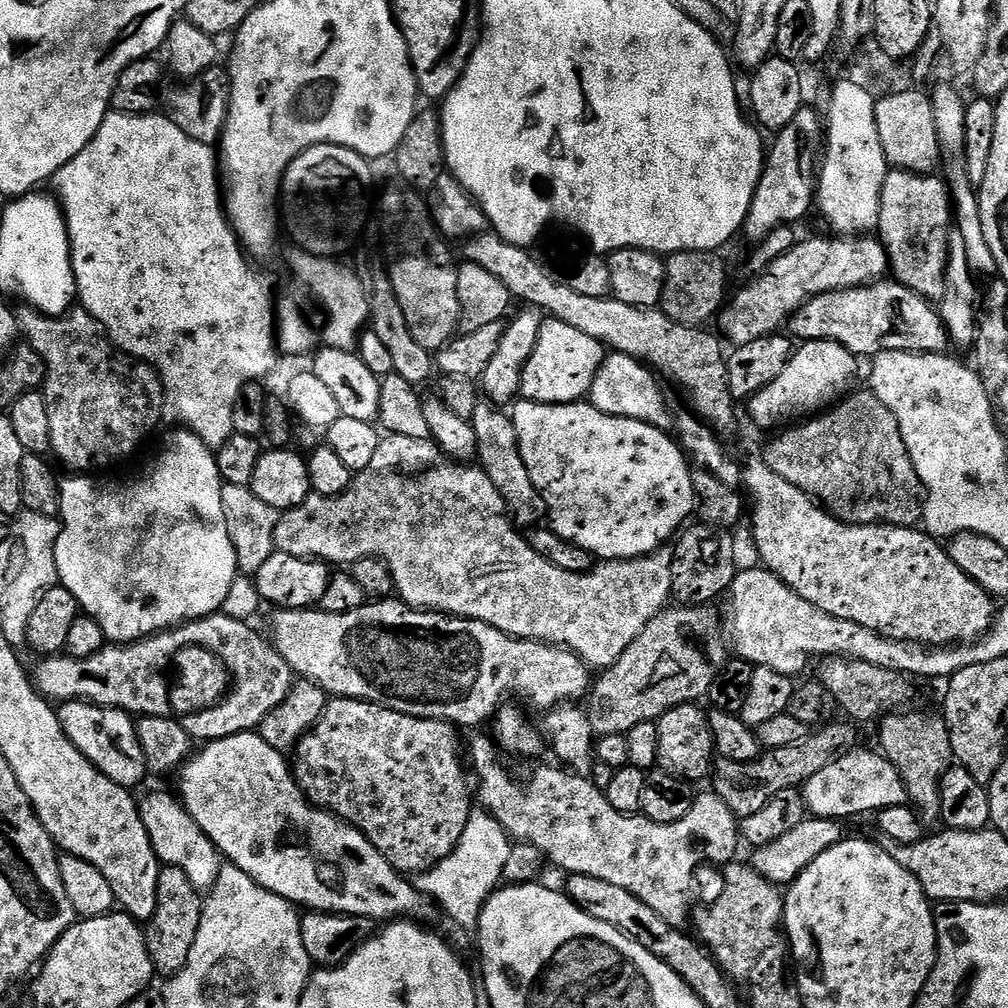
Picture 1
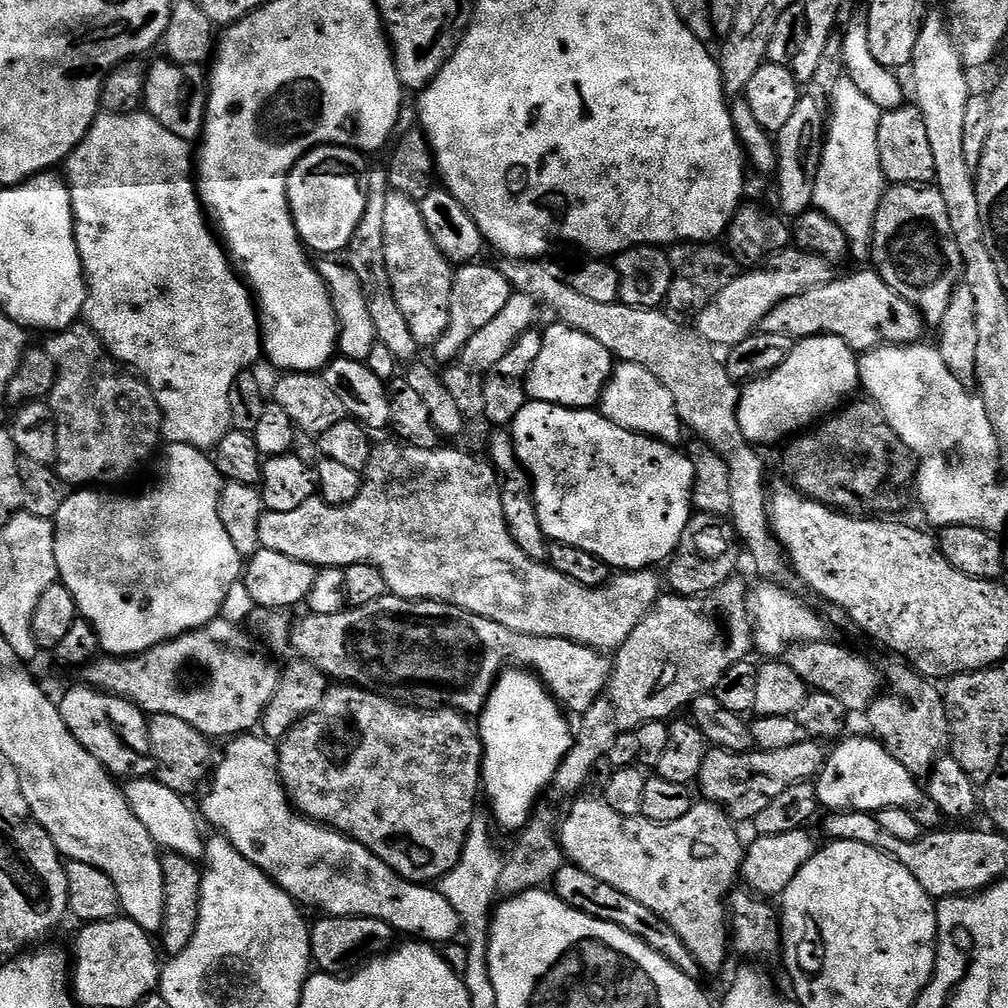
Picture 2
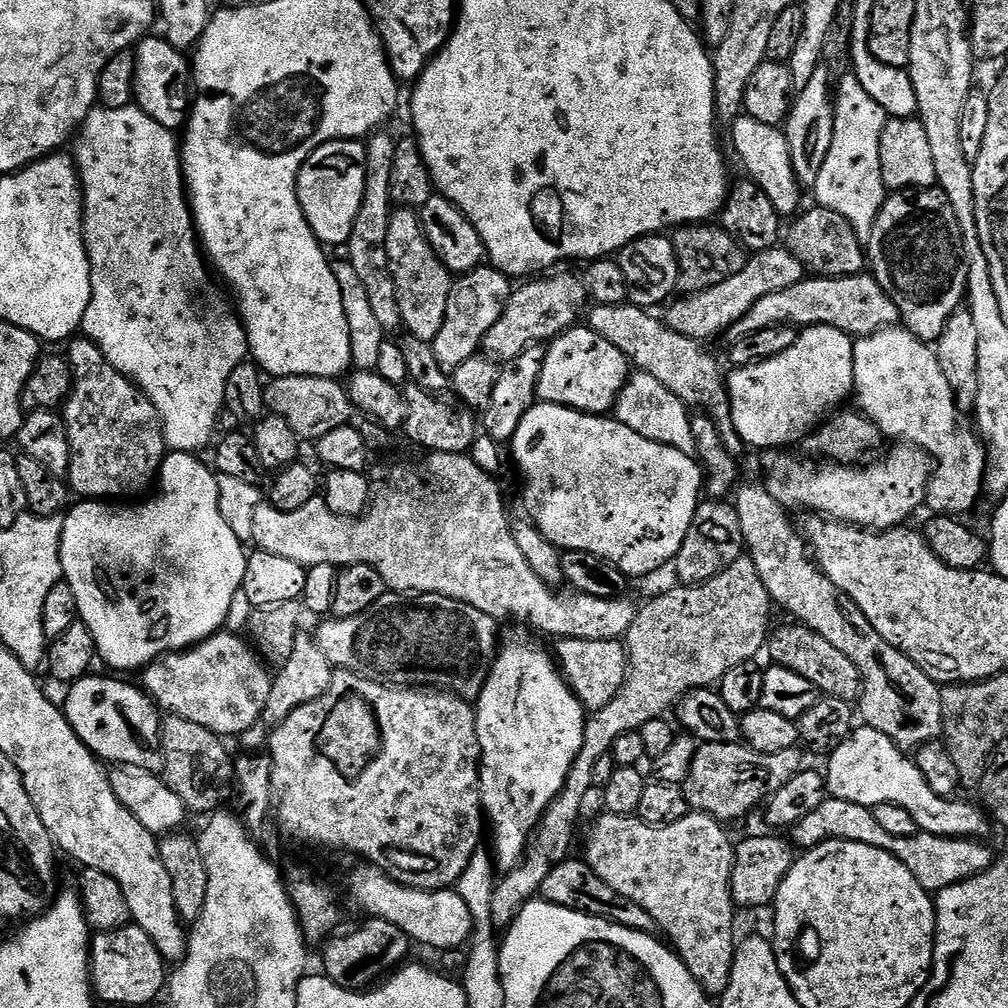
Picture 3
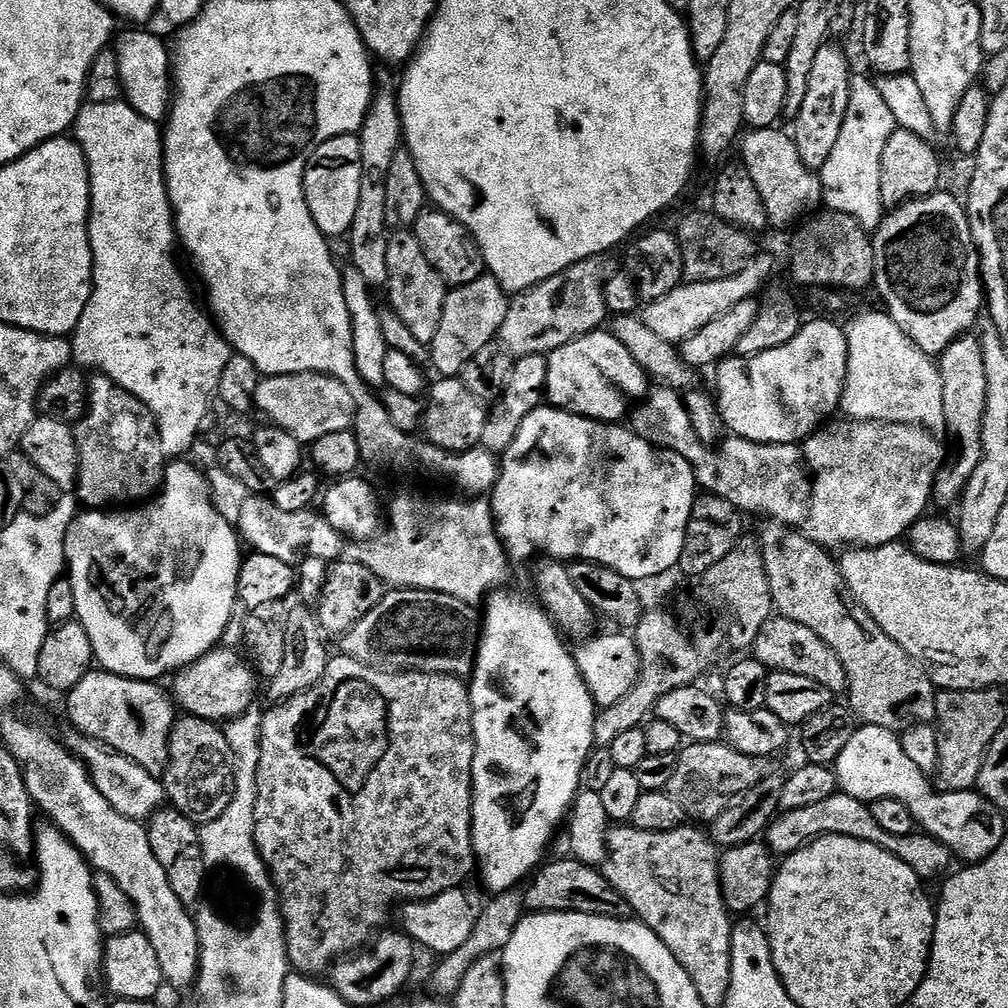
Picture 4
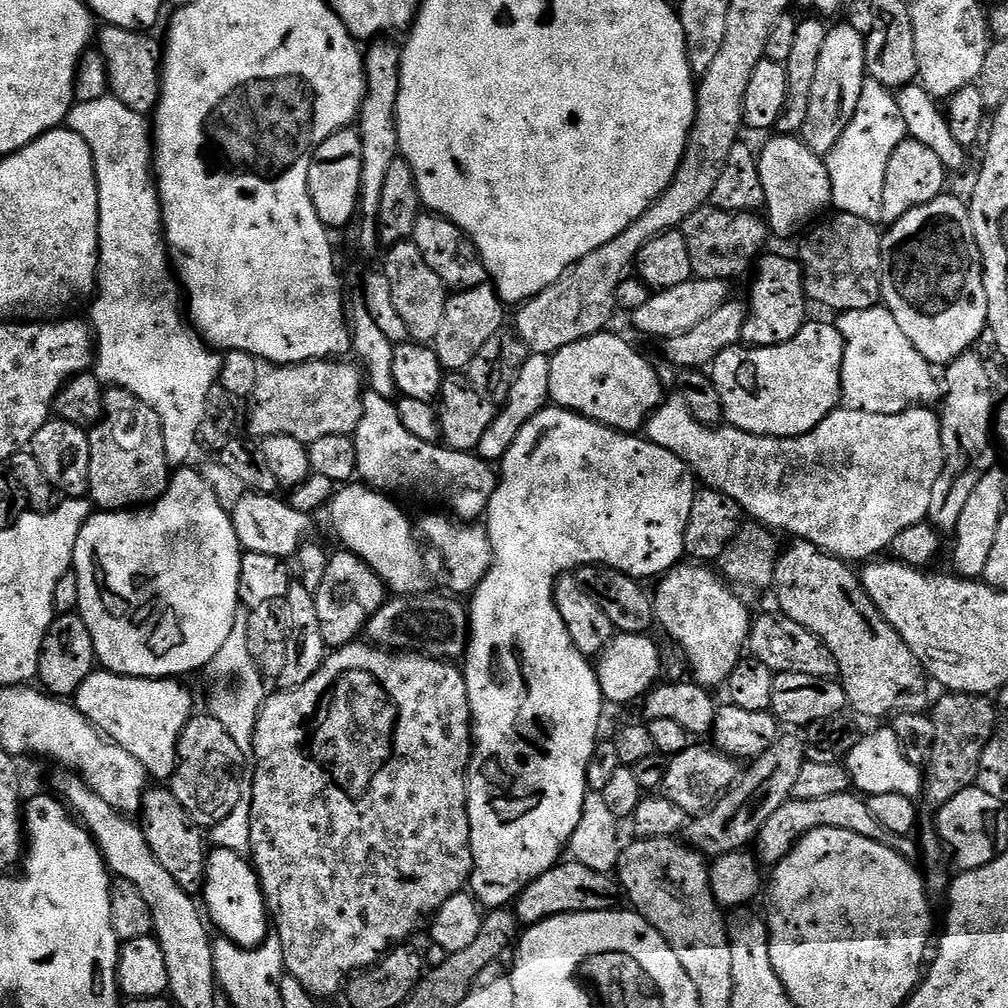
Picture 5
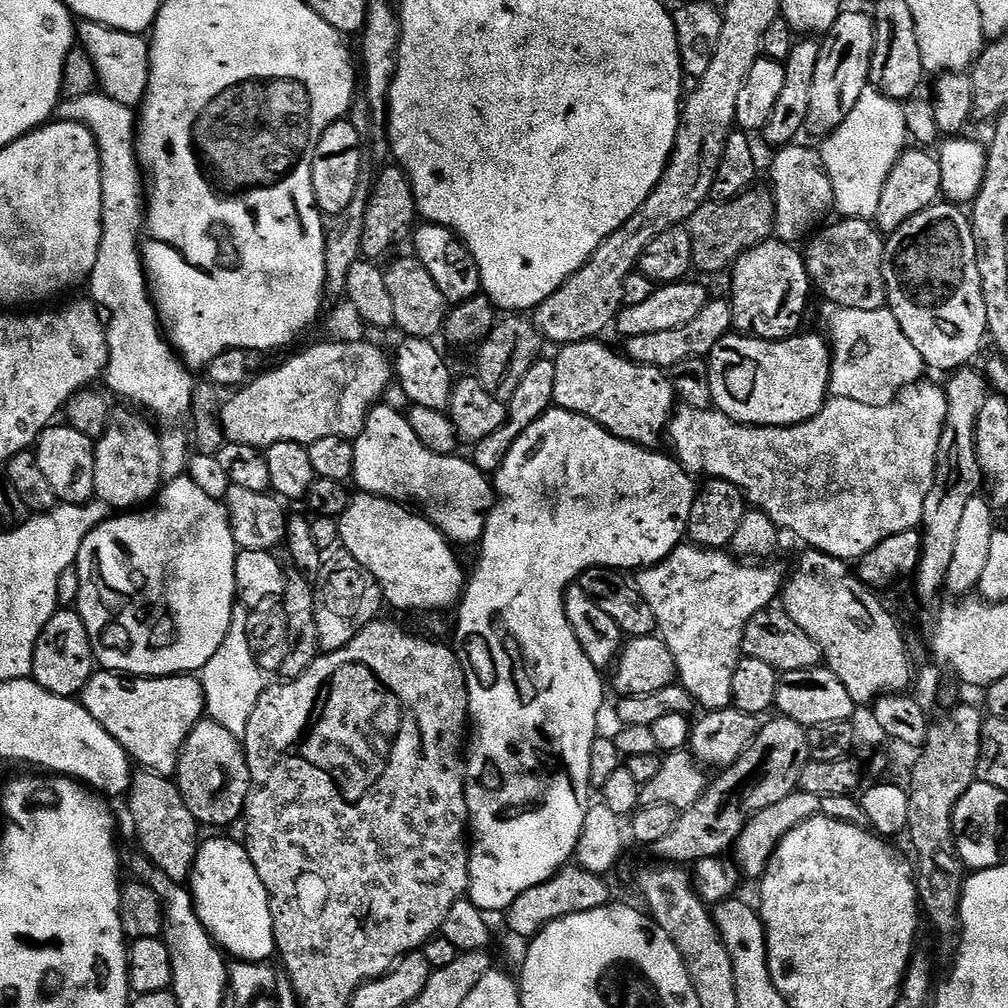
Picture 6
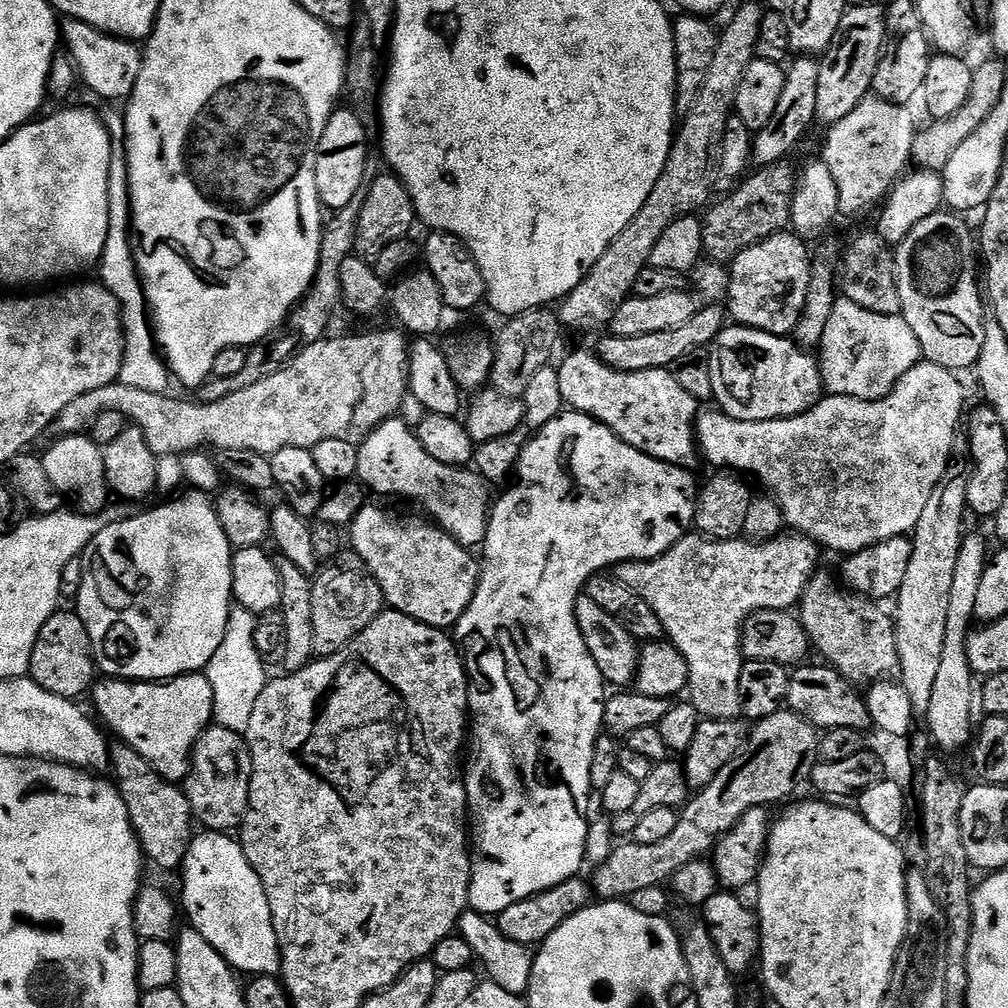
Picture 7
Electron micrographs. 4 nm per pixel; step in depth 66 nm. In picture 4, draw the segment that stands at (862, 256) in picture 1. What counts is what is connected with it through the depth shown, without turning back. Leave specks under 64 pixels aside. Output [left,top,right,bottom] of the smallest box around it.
[642,254,776,346]

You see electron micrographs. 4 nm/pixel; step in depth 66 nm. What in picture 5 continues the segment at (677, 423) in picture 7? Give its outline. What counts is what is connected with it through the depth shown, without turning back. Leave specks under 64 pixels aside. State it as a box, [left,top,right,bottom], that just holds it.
[549,331,666,434]

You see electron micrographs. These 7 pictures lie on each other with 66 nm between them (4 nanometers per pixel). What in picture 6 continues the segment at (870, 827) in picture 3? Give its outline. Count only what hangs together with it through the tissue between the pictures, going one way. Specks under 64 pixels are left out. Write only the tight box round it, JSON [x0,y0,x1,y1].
[734,790,868,882]

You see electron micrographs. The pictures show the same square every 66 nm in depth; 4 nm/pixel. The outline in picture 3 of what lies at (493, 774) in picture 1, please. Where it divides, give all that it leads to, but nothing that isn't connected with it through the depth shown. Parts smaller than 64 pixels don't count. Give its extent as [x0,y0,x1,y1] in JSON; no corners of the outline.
[582,811,738,998]

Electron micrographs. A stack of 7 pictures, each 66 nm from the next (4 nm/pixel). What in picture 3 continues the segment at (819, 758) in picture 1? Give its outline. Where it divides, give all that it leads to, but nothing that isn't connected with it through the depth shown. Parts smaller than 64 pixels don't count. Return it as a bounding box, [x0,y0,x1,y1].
[684,742,805,822]

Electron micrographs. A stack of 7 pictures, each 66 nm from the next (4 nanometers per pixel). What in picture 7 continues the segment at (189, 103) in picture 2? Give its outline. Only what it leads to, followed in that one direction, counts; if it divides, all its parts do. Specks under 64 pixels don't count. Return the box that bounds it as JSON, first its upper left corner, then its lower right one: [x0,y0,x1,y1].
[60,18,144,101]

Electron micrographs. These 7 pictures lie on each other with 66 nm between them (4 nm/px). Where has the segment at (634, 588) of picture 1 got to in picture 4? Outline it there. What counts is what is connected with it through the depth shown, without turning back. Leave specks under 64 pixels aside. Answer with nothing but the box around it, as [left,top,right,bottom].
[238,492,510,606]

